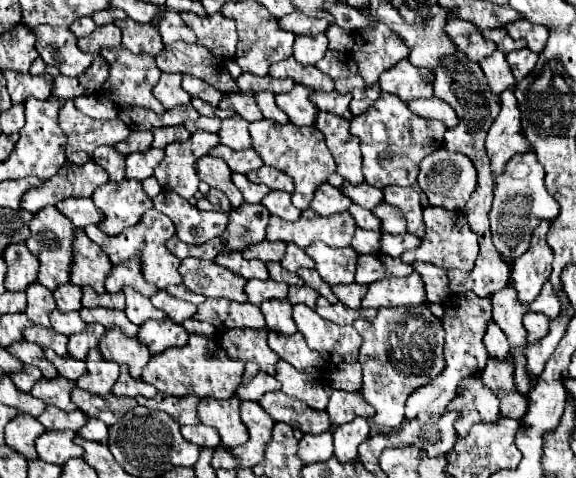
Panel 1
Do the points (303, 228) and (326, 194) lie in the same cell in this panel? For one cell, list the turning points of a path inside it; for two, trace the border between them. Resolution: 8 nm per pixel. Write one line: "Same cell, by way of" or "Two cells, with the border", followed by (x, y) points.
Two cells, with the border (309, 209), (311, 209), (315, 214), (317, 214), (317, 216), (322, 217), (332, 216), (335, 215), (337, 212), (349, 211)

